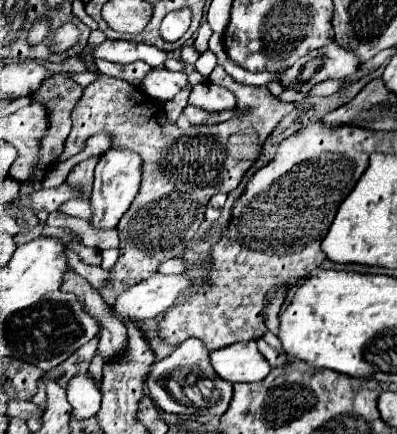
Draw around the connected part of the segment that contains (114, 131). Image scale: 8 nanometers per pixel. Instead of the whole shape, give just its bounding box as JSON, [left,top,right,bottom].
[58,66,294,304]

